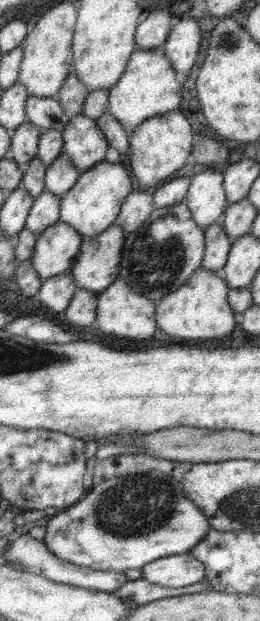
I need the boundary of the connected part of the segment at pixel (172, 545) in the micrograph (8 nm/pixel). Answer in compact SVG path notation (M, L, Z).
M148 471L92 486L76 503L58 510L47 521L41 542L60 561L95 571L124 572L140 570L155 559L187 553L208 528L206 516L182 495L174 478Z

